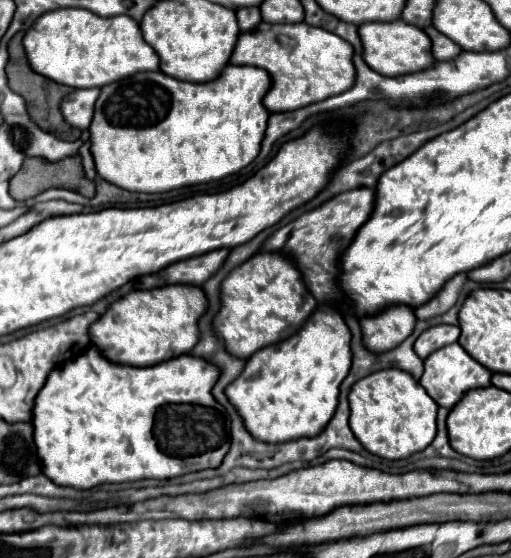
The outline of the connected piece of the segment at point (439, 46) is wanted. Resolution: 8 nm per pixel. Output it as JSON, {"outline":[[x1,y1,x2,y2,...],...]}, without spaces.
{"outline":[[426,28,426,34,432,38,432,54,436,56,436,60,454,60,456,56,460,56,462,48,436,28]]}

